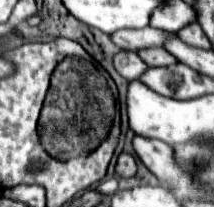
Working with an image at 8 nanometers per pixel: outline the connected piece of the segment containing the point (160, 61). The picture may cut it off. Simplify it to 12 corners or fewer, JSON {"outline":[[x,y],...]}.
{"outline":[[139,50],[147,66],[171,66],[177,60],[167,50]]}

